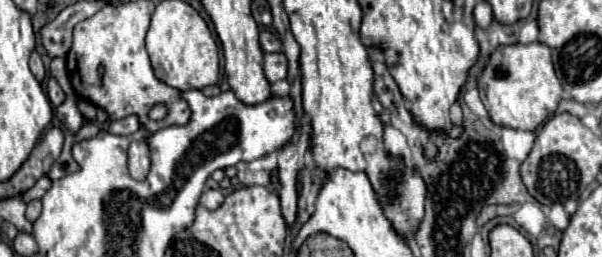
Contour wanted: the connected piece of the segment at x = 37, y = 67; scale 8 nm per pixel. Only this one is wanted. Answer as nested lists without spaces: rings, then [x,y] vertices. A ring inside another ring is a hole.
[[[33,51],[29,65],[31,65],[31,73],[33,73],[35,79],[41,83],[41,81],[45,79],[45,67],[43,67],[43,61],[41,61],[41,57],[37,55],[37,51]]]

